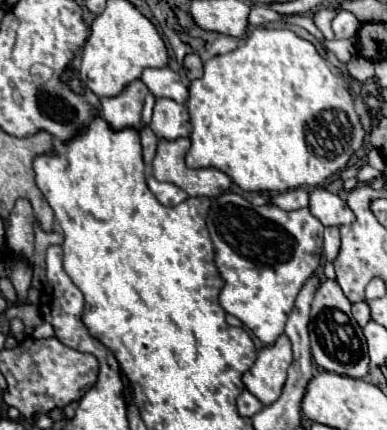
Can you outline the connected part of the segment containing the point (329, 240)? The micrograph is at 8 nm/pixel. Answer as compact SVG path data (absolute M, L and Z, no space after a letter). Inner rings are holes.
M326 227L324 231L324 255L328 261L334 261L340 249L340 233L338 227Z

